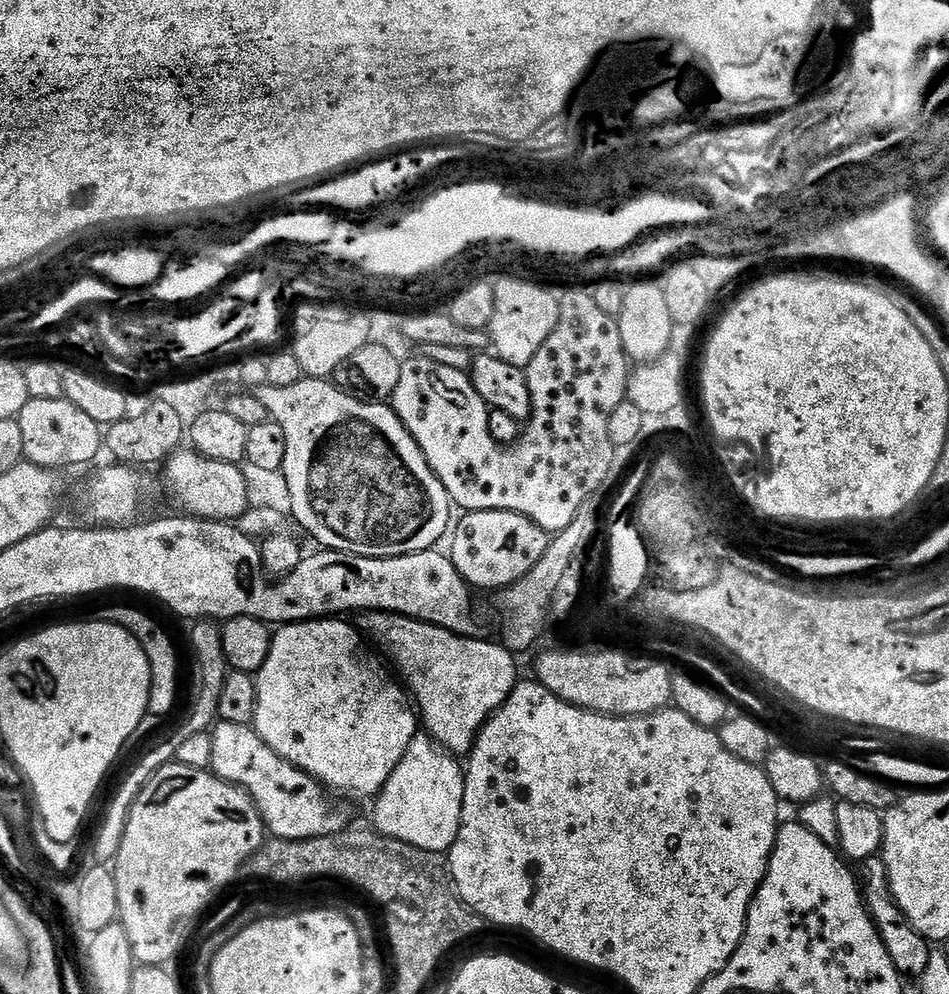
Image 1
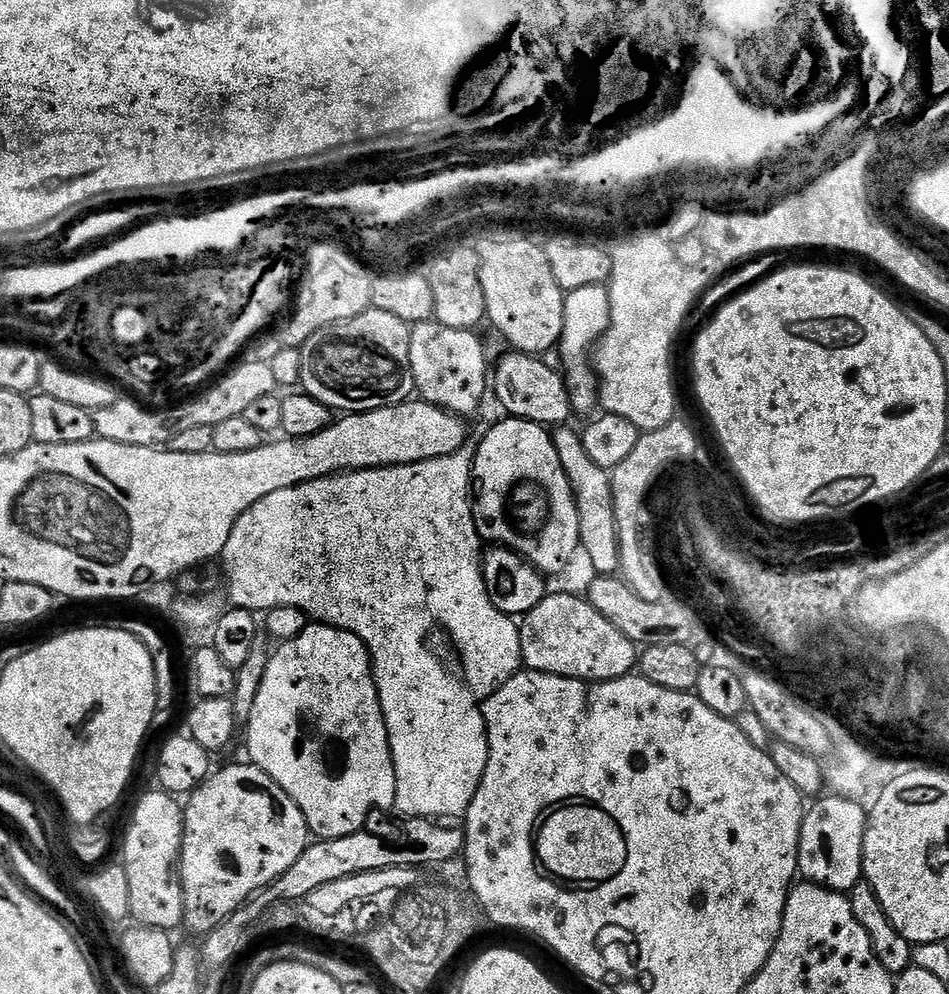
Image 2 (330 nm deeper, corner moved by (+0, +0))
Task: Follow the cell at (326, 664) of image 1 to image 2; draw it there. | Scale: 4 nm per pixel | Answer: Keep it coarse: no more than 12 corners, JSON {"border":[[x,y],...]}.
{"border":[[362,638],[269,657],[247,759],[313,837],[396,803]]}

